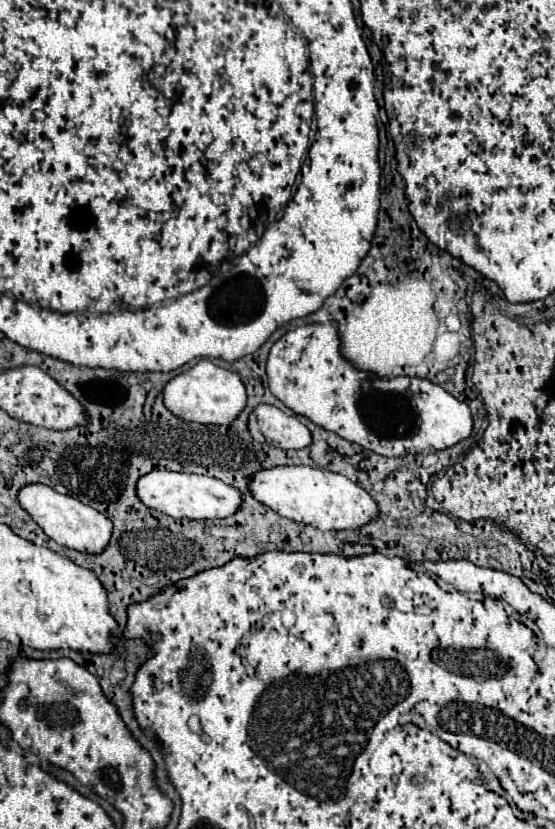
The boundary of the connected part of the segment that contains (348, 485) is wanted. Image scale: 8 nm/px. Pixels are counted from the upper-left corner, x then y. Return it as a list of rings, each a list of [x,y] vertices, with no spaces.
[[[277,466],[261,470],[251,480],[251,492],[259,502],[281,516],[319,530],[355,530],[369,524],[379,510],[371,494],[359,484],[341,474],[309,466]]]

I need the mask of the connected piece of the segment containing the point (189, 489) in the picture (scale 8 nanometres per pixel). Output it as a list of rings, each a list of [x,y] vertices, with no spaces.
[[[153,470],[137,482],[137,494],[147,508],[163,512],[171,518],[191,518],[191,520],[215,520],[227,518],[241,508],[241,490],[229,486],[217,478],[183,474],[183,472],[167,472]]]

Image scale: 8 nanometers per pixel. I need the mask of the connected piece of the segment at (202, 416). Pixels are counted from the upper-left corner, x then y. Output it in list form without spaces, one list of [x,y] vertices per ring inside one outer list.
[[[199,360],[191,370],[169,380],[163,390],[163,396],[167,410],[171,410],[175,416],[199,424],[217,424],[217,426],[233,422],[233,418],[241,414],[247,402],[247,392],[239,374],[215,366],[209,360]]]

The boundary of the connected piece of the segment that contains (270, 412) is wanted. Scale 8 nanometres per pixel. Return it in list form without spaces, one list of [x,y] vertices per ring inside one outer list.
[[[261,404],[251,412],[249,432],[257,442],[283,450],[301,450],[311,444],[311,432],[303,422],[269,404]]]

